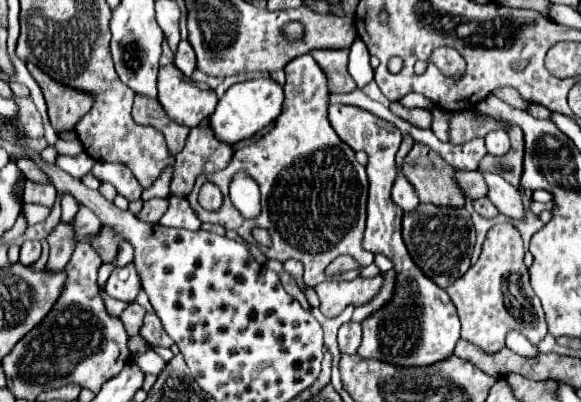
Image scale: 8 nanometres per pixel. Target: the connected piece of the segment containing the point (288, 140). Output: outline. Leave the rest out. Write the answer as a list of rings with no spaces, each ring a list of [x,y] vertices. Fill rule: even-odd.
[[[301,55],[295,57],[293,61],[289,61],[289,65],[285,65],[285,103],[283,103],[283,111],[277,117],[273,129],[269,133],[265,133],[261,139],[257,139],[253,145],[247,145],[243,149],[237,149],[229,161],[229,165],[223,171],[217,171],[213,175],[201,173],[201,177],[197,177],[193,191],[189,193],[189,205],[193,211],[197,211],[199,221],[209,221],[209,223],[219,223],[225,229],[233,229],[237,231],[247,243],[257,245],[267,259],[275,259],[275,261],[287,261],[287,259],[297,259],[303,263],[305,267],[305,285],[315,287],[323,281],[327,281],[329,277],[325,275],[327,265],[339,257],[339,255],[351,255],[361,267],[373,263],[373,253],[365,251],[361,247],[361,239],[363,239],[363,229],[365,229],[365,205],[367,205],[367,193],[369,193],[369,183],[367,183],[367,173],[365,167],[361,163],[357,163],[355,159],[355,151],[349,149],[339,135],[333,131],[329,117],[327,117],[327,107],[329,107],[329,89],[327,89],[327,77],[321,71],[321,67],[315,63],[315,59],[311,55]],[[237,171],[249,171],[255,181],[261,185],[261,213],[257,219],[243,219],[243,215],[233,207],[231,199],[229,199],[229,183],[231,177]],[[205,181],[213,181],[221,193],[223,193],[223,205],[219,211],[211,213],[205,211],[199,203],[197,203],[197,193],[201,189],[201,185]],[[253,227],[263,227],[269,231],[269,235],[273,237],[273,245],[271,247],[263,247],[259,243],[255,243],[251,229]]]

